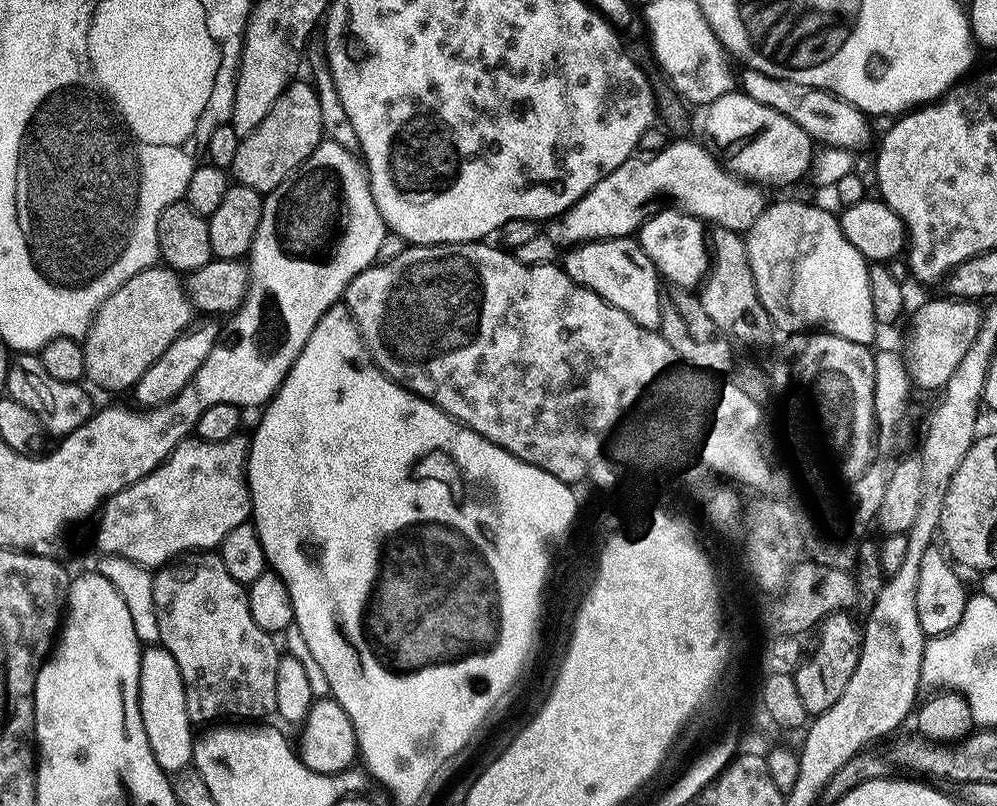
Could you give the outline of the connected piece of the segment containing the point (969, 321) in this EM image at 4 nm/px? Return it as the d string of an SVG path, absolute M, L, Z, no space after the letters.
M947 299L928 300L912 316L912 329L908 332L908 349L903 349L902 355L905 366L908 367L911 383L917 389L942 389L978 335L981 305L975 300Z

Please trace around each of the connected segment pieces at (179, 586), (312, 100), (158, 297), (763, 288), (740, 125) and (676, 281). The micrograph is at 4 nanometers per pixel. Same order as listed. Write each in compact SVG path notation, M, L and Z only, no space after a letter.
M204 554L199 558L192 558L189 564L180 564L184 562L173 562L157 571L152 576L152 597L154 598L154 610L158 618L158 630L160 631L159 643L174 658L177 663L178 674L184 683L185 702L188 704L188 716L193 725L204 724L211 725L213 722L248 722L244 720L256 720L255 722L264 722L277 715L275 708L275 674L278 670L278 664L281 655L276 652L276 644L273 633L262 630L258 622L254 622L254 614L250 614L250 602L248 601L249 589L245 585L235 580L233 574L223 564L223 558L220 554Z
M297 78L278 94L278 102L270 106L270 111L250 134L240 137L240 145L235 151L230 176L233 181L242 186L250 186L261 194L273 192L285 178L325 139L322 124L322 109L318 94L309 81Z
M153 266L134 274L134 278L118 286L118 290L114 290L114 294L110 294L110 298L102 302L96 317L92 319L88 335L83 341L86 358L85 377L89 381L92 379L98 387L105 388L108 392L120 392L123 388L131 389L163 351L189 328L193 320L192 299L188 296L181 273L173 272L167 266Z
M780 200L777 204L769 203L764 209L764 213L754 222L754 226L746 233L746 243L748 246L748 257L750 258L750 270L754 274L754 282L758 286L758 298L762 298L762 306L770 314L773 325L780 328L784 334L795 334L797 332L807 332L809 330L823 330L833 332L842 338L850 338L850 342L871 345L872 339L876 336L878 325L874 318L874 305L870 303L870 274L868 273L870 264L865 260L863 254L858 251L846 238L842 230L837 213L827 212L824 208L819 208L816 204L803 204L800 200Z
M743 90L722 94L713 104L707 105L704 116L704 136L707 147L728 171L741 180L768 184L792 184L809 175L812 167L814 141L798 122L790 122L786 114L754 102Z
M675 206L667 207L658 209L656 213L653 211L640 225L640 245L642 250L646 250L650 262L654 262L656 271L669 285L689 290L699 289L710 271L710 236L706 225L697 216L681 212Z

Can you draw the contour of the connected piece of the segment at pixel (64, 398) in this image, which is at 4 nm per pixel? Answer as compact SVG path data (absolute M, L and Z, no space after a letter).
M16 354L11 357L8 365L8 377L6 378L7 399L14 402L22 402L26 410L34 410L42 422L45 433L63 438L70 435L78 426L82 426L91 418L94 411L92 396L84 389L83 383L61 382L46 371L42 366L39 355Z

